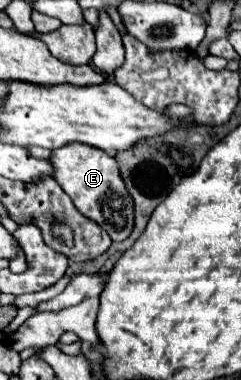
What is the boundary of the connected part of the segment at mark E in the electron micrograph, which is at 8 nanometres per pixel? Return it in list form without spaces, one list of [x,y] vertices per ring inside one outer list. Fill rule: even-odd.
[[[70,143],[68,147],[56,149],[50,163],[54,165],[54,179],[70,195],[76,209],[84,217],[104,227],[104,231],[110,235],[112,241],[124,241],[130,237],[134,229],[132,197],[128,195],[128,189],[120,179],[120,169],[112,155],[88,145]]]

